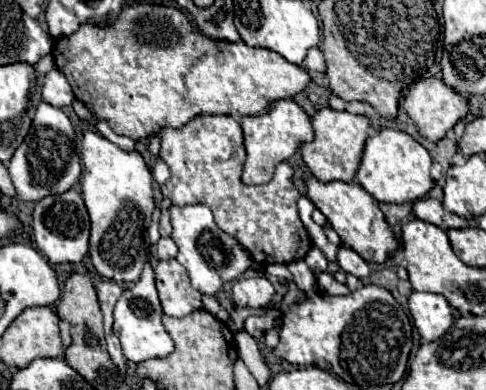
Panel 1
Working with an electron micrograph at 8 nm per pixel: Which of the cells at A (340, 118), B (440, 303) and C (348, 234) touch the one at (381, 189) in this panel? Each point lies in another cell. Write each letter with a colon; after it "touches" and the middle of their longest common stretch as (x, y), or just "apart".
A: touches (361, 156)
B: apart
C: touches (366, 191)

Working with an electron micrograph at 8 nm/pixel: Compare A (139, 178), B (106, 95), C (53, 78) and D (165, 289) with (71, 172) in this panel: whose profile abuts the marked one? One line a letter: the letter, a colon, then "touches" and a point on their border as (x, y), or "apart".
A: touches (79, 154)
B: apart
C: touches (53, 106)
D: apart

